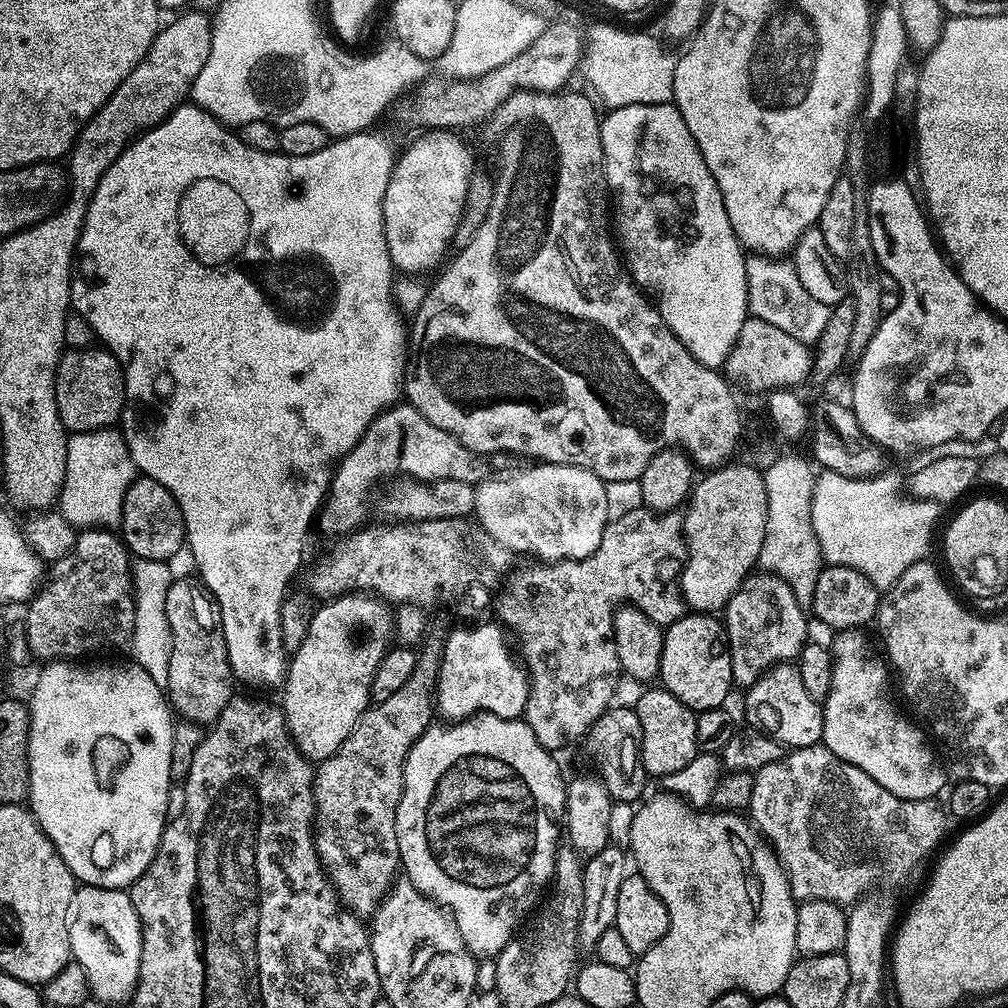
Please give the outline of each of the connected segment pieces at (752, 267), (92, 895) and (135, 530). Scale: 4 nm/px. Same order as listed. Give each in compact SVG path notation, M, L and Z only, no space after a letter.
M759 254L745 255L746 276L752 276L752 295L756 296L756 317L762 322L772 320L770 326L778 326L778 330L788 328L790 332L800 332L804 336L804 344L812 346L812 336L816 332L826 330L824 324L824 304L814 302L806 290L802 290L802 282L798 282L798 274L794 270L791 259Z
M85 884L77 887L74 898L70 898L70 906L66 910L66 926L70 934L70 946L72 947L72 960L78 966L82 966L82 970L88 979L88 991L91 999L94 1001L101 1000L104 1004L120 1004L120 1006L127 1005L128 1001L132 999L133 992L136 991L136 979L140 973L140 959L142 958L142 930L140 929L140 919L132 905L131 895L127 891L119 888L99 888L98 886L90 886Z
M143 474L137 475L126 490L118 532L124 541L124 547L133 557L141 560L171 561L171 556L178 555L180 548L182 552L186 544L182 510L174 494L170 494L162 482L154 482L154 478Z

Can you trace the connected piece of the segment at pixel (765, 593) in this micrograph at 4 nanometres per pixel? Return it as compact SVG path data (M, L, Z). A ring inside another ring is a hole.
M763 570L747 576L722 610L733 685L737 689L747 690L768 669L795 661L810 640L807 619L809 617L806 615L805 605L800 604L795 590L782 577Z

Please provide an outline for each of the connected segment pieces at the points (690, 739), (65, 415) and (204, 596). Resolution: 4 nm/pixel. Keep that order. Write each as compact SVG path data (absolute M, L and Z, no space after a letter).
M652 686L649 692L644 692L634 701L634 707L638 714L638 722L642 722L642 746L640 747L640 757L645 773L649 777L659 778L669 776L686 766L698 755L696 746L696 713L686 707L674 694L670 694L663 686Z
M100 346L65 351L56 367L56 405L69 433L113 427L124 411L124 370L115 356Z
M176 578L173 579L170 586L170 594L166 594L166 618L170 618L170 630L172 631L170 678L166 695L171 707L181 717L193 720L195 724L201 726L210 726L218 718L218 714L222 714L222 710L234 695L232 667L226 654L226 638L222 630L220 607L216 605L216 601L199 579L180 580Z

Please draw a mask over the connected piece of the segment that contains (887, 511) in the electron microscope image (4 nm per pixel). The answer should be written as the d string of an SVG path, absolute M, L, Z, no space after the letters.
M821 471L811 498L811 524L821 559L827 565L858 569L878 590L891 588L910 566L927 557L937 511L931 501L908 494L898 475L886 472L854 478Z

